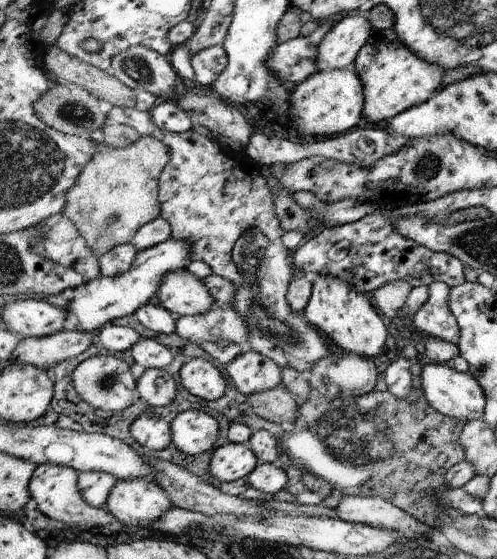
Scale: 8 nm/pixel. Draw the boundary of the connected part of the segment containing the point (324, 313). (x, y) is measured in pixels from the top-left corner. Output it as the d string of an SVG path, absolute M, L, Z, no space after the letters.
M313 276L311 279L313 281L311 299L303 311L308 324L324 333L340 349L363 358L380 360L384 355L388 331L376 309L370 305L370 301L343 279L332 276Z

